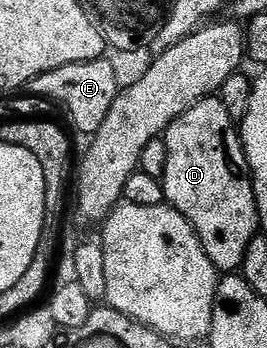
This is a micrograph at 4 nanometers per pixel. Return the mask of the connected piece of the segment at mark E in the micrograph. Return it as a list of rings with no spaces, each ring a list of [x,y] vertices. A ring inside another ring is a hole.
[[[110,58],[94,59],[84,63],[74,63],[73,65],[61,65],[61,69],[53,69],[49,73],[41,73],[36,79],[31,80],[29,91],[35,95],[40,95],[43,99],[48,99],[51,103],[56,103],[63,111],[71,114],[71,123],[80,131],[84,137],[94,135],[97,129],[101,129],[101,121],[109,117],[109,109],[113,109],[113,101],[119,96],[121,82],[115,76],[115,67],[109,61]]]

